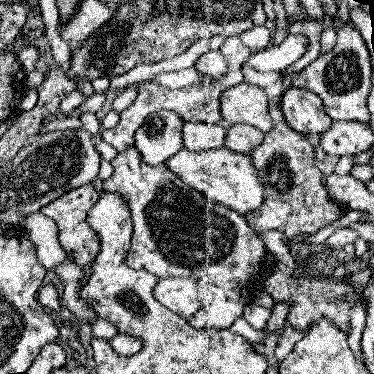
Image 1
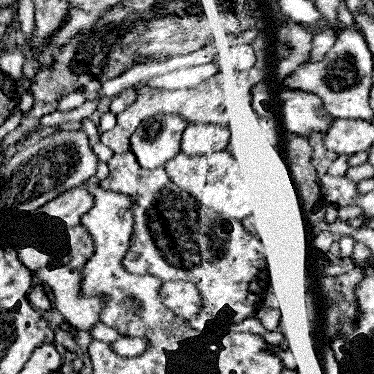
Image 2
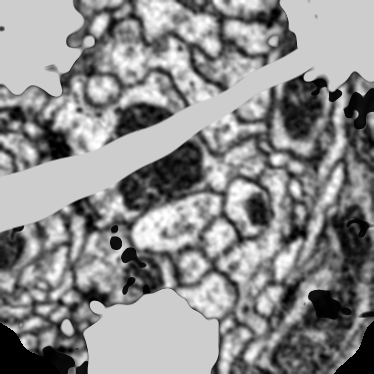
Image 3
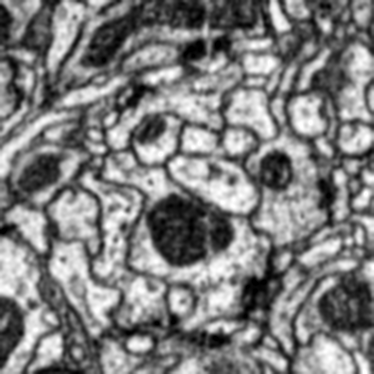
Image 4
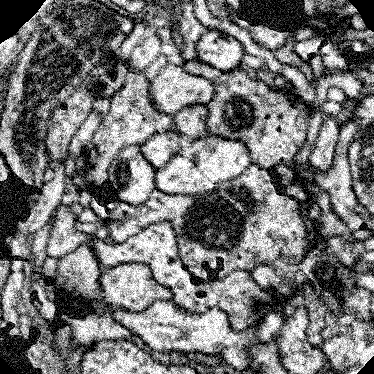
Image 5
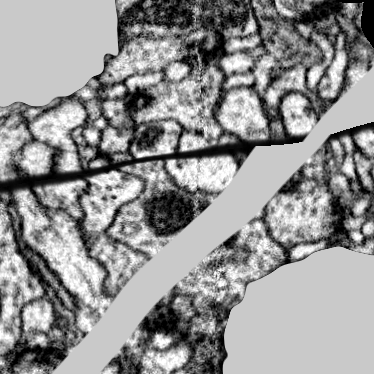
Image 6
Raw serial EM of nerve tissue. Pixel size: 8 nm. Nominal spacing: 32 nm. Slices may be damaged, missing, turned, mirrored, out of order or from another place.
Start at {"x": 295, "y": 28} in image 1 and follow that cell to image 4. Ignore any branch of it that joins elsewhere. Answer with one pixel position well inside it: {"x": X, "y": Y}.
{"x": 295, "y": 204}

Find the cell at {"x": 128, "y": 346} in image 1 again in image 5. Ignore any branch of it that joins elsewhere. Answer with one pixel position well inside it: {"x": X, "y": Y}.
{"x": 266, "y": 329}

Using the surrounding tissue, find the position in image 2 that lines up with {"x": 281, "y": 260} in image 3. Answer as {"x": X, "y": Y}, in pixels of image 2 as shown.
{"x": 181, "y": 80}

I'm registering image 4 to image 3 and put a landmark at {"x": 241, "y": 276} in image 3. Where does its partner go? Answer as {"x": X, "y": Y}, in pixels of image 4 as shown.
{"x": 211, "y": 99}

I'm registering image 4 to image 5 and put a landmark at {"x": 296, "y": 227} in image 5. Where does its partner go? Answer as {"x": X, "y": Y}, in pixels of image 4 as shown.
{"x": 234, "y": 293}

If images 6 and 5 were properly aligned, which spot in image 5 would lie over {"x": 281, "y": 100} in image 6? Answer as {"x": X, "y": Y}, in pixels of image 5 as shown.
{"x": 196, "y": 51}

